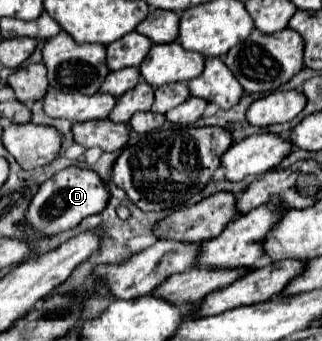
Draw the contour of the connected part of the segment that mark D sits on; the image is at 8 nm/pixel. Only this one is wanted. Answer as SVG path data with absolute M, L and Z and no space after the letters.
M68 166L64 170L60 170L58 174L54 174L52 178L48 178L40 190L36 192L36 196L30 202L28 214L26 214L26 222L30 226L30 234L28 238L32 238L36 234L36 238L40 236L54 236L62 230L74 228L82 218L88 218L96 212L102 212L106 208L110 200L110 192L106 182L88 168L78 168L78 166Z

